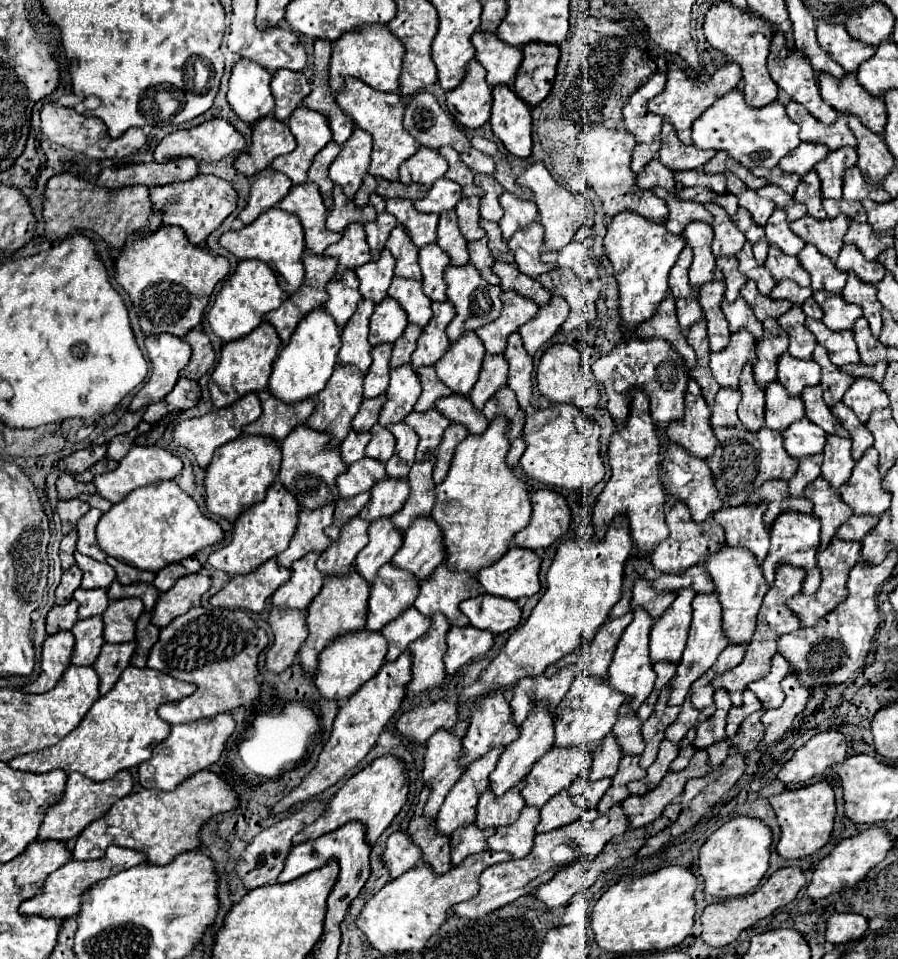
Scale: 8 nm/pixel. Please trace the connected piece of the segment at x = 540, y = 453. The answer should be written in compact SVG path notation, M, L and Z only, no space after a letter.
M549 405L545 409L539 409L531 415L527 415L523 437L525 437L527 447L525 447L525 453L519 463L521 463L523 471L539 483L545 483L553 489L591 489L605 475L605 463L603 463L601 447L599 447L601 429L593 417L587 417L575 405Z

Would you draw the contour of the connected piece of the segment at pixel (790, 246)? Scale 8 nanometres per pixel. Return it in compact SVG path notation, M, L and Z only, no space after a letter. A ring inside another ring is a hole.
M775 207L773 215L769 217L769 221L765 225L765 235L771 245L777 245L787 255L797 255L805 247L801 237L797 237L791 231L791 227L787 223L785 209L779 209L779 207Z

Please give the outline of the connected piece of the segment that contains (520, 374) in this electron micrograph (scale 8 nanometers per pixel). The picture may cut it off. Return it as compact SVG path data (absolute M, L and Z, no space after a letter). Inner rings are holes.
M511 333L505 349L505 359L509 361L509 379L507 385L515 391L521 409L529 407L531 399L531 371L533 371L533 359L523 347L521 335Z

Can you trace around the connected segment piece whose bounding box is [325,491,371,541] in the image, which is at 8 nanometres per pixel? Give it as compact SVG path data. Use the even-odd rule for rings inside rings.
M365 491L365 493L355 495L353 499L339 499L337 507L335 507L333 525L329 525L329 529L325 529L327 537L335 541L339 537L339 529L345 525L345 521L349 521L351 517L355 517L363 509L363 505L369 501L369 497L371 497L371 493Z

